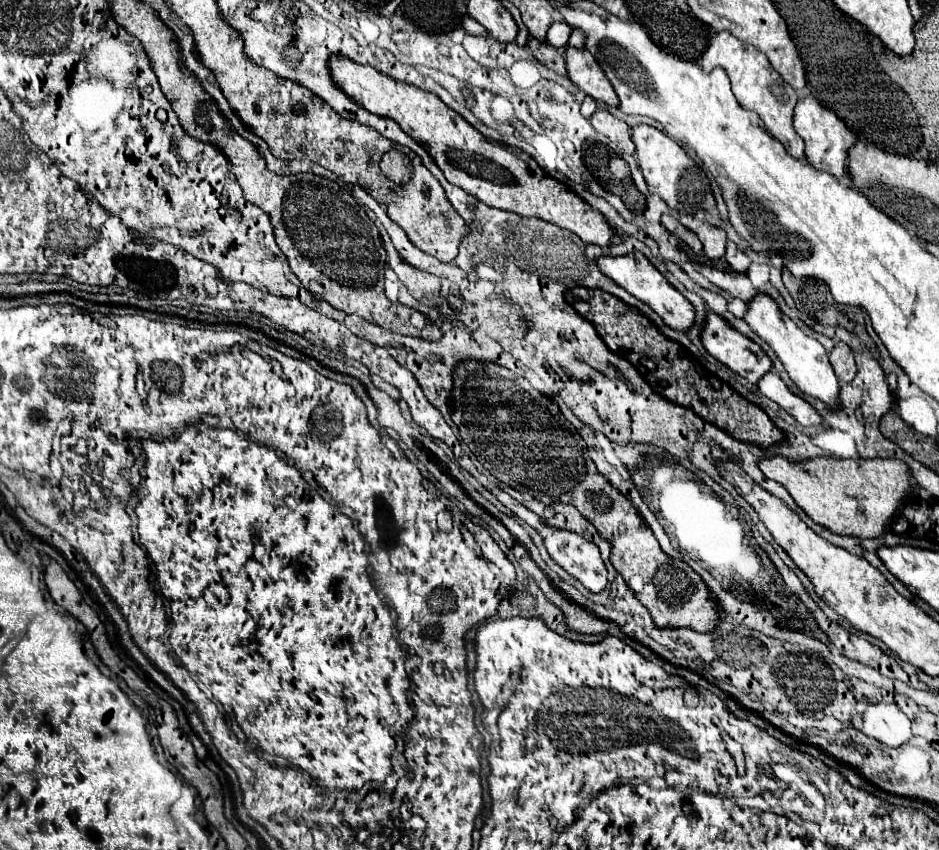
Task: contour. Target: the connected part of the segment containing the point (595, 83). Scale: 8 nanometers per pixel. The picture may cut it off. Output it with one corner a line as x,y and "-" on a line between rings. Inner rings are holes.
568,46
568,50
564,52
564,60
572,84
576,84
582,92
586,92
598,102
604,102
608,106
618,106
618,98
612,84
608,82
606,74
602,72
596,58
588,50
578,50
574,46

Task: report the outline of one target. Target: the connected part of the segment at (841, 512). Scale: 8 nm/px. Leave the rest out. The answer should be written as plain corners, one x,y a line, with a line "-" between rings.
764,458
760,470
766,478
782,484
794,502
818,524
834,534
854,538
880,538
886,534
898,510
916,498
910,468
892,458
844,460
844,458
812,458
806,462
788,462
786,458

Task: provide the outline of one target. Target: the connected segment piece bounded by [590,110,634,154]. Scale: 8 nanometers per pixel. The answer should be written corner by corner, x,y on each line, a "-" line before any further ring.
596,110
596,112
590,116
590,124
594,126
596,132
608,136
622,152
634,154
632,128
630,128
624,120
612,116
608,110

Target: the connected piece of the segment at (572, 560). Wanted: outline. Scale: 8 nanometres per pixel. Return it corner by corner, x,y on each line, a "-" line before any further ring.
494,488
494,494
496,494
498,498
502,498
500,502
502,502
506,508
510,508
520,520
524,520
526,524
534,526
534,528
542,534
544,544
546,544
550,556
552,556
564,570
568,570
574,578
578,578
578,580
580,580
588,590
592,590
592,592
602,592
602,590
606,588
606,582
608,582
608,578
606,578
606,566
604,566
604,562
602,562
602,558
600,558
598,548
596,548
592,542
580,538
578,534
572,534
572,532
566,532
566,530
558,530
558,528
548,528
548,526
540,524
540,518
538,518
534,512
530,512
526,506
522,506
522,504
516,502
514,498
510,498
508,494
500,492
500,488

